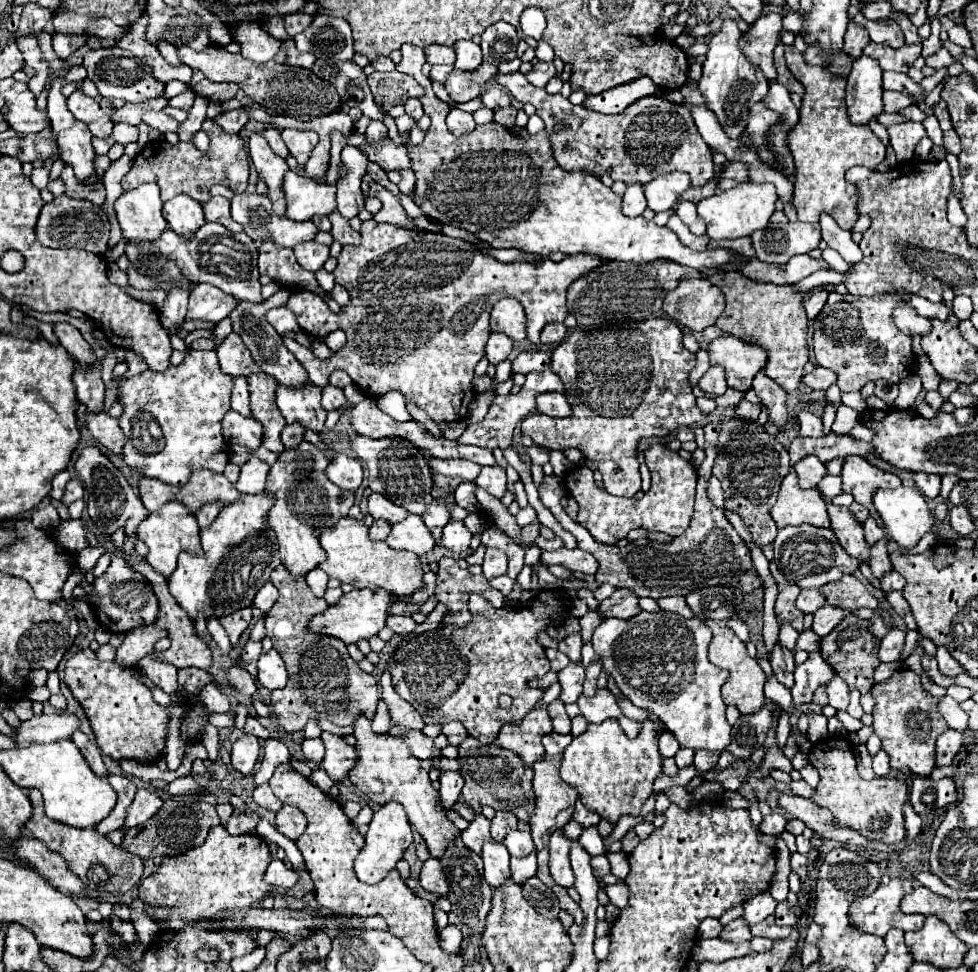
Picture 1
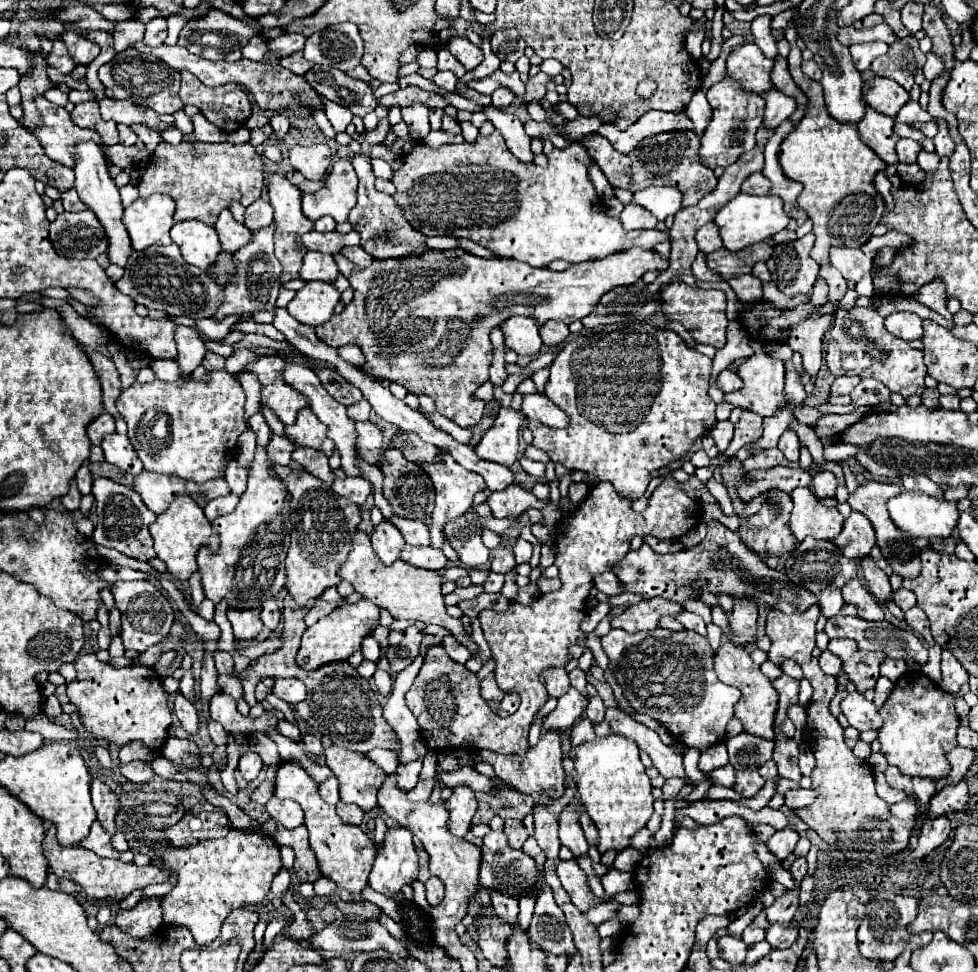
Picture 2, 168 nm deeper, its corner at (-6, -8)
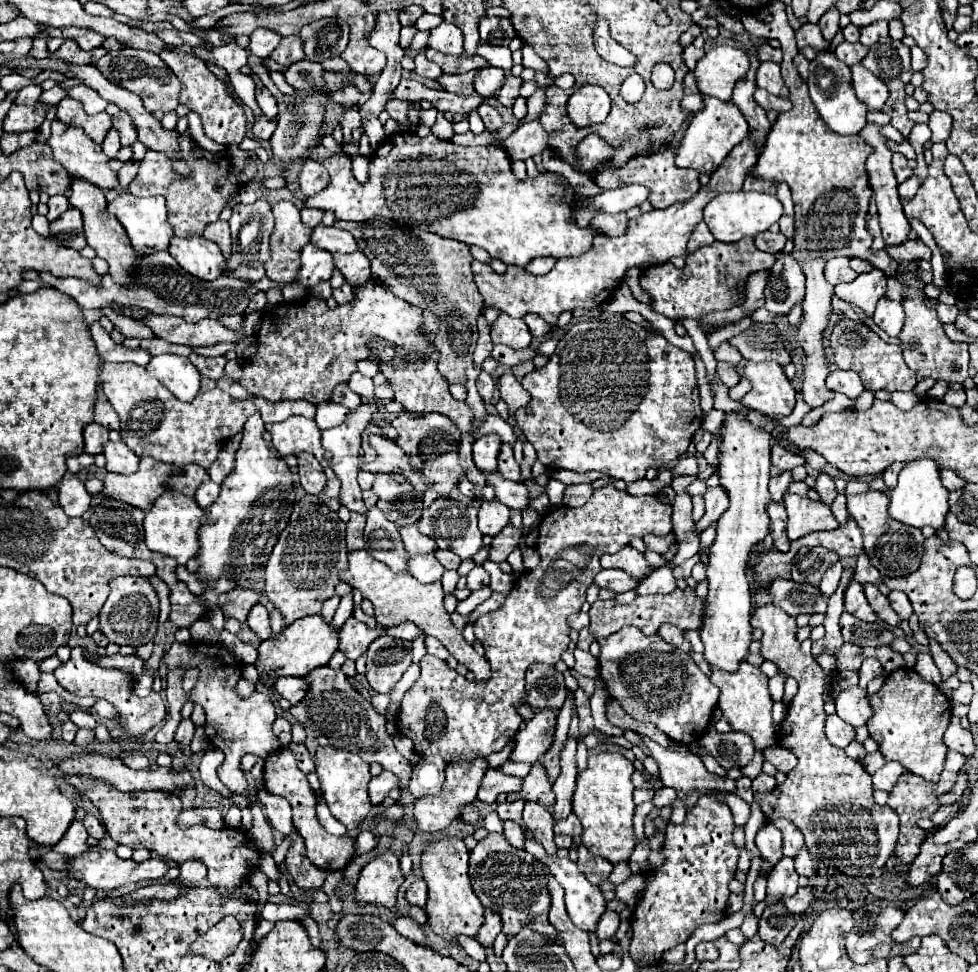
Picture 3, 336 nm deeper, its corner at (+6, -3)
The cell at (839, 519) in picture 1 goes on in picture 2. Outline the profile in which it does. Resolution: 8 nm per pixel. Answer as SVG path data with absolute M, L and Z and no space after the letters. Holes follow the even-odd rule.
M866 555L866 557L860 557L858 559L860 565L862 565L862 571L864 571L864 579L868 583L868 589L874 593L874 597L880 601L880 603L886 603L892 599L892 587L890 587L890 581L888 581L888 575L876 565L876 561Z

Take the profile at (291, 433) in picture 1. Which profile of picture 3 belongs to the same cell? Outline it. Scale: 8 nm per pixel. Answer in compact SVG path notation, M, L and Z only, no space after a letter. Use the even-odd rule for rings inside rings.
M300 454L298 456L298 464L300 464L298 476L300 476L302 488L308 494L318 496L324 490L324 486L326 486L326 474L324 474L320 462L316 458L312 458L310 454Z

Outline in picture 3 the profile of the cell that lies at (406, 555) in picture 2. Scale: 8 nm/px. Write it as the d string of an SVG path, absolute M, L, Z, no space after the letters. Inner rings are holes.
M424 554L424 556L412 556L408 562L408 570L420 582L436 582L442 578L446 568L436 560L434 554Z

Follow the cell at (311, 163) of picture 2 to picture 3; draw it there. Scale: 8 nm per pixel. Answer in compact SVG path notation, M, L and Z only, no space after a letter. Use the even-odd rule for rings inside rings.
M312 158L304 160L302 162L302 170L300 170L300 190L302 194L308 198L308 196L314 196L318 194L320 190L324 190L324 186L328 186L330 178L328 178L328 172L324 170L324 166Z

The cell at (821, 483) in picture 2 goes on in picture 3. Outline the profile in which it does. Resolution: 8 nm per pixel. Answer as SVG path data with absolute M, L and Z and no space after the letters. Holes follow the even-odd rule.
M820 474L818 478L816 478L816 492L820 494L820 500L824 502L824 504L832 504L834 502L834 498L836 498L836 486L834 486L834 480L828 476L828 474Z

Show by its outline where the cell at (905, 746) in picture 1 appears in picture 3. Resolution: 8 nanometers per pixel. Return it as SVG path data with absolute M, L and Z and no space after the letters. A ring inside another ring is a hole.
M900 668L888 674L884 686L868 696L874 716L868 722L870 736L880 742L880 752L886 760L900 762L908 772L922 776L928 782L938 782L946 760L946 746L942 734L952 716L952 702L936 684L922 680L912 668Z

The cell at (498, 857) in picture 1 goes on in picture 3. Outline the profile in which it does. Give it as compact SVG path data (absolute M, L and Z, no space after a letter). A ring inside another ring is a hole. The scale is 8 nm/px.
M486 908L486 922L482 924L482 928L480 928L480 932L478 932L476 940L478 940L484 948L488 948L488 946L492 946L492 944L494 944L494 940L496 940L496 936L498 936L500 932L502 932L500 914L494 914L492 910L488 910L488 908Z

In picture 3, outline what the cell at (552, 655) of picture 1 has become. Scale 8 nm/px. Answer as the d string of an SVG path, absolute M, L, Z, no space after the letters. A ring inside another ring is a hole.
M532 664L526 672L526 694L524 704L532 710L554 708L560 710L566 700L566 684L564 674L556 672L554 666L548 664Z

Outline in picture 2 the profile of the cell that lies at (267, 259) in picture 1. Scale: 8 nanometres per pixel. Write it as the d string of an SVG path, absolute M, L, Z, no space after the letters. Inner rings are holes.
M268 173L266 177L266 187L268 187L268 197L270 197L270 205L274 207L274 221L276 221L276 233L274 233L274 245L276 245L276 259L282 265L282 275L280 275L280 283L284 285L288 279L296 279L300 273L300 263L304 257L304 249L300 247L300 235L312 229L312 221L308 221L300 209L300 199L302 199L302 191L292 185L284 173Z

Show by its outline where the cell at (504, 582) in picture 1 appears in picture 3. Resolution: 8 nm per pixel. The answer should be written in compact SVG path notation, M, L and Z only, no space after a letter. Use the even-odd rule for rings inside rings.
M474 566L474 570L468 574L468 590L480 590L490 584L490 574L482 566Z

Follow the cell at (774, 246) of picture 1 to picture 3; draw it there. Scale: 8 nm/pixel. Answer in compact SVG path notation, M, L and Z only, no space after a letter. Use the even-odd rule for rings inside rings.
M776 254L776 264L770 270L766 294L766 310L776 316L786 316L796 302L804 300L804 274L800 264L790 254Z

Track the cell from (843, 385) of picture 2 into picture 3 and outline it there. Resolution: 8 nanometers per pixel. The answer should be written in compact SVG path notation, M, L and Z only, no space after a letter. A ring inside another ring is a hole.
M834 370L828 380L826 380L828 388L834 390L834 392L842 392L846 394L848 398L858 398L862 392L864 392L864 386L862 386L862 380L858 374L854 372L846 372L846 370Z

